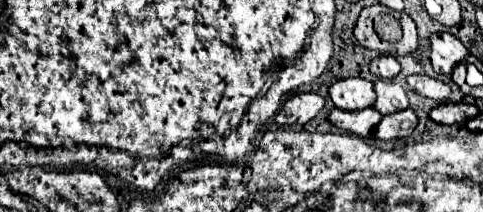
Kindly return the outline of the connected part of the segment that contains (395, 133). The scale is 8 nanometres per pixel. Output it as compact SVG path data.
M405 108L403 112L383 116L383 120L379 122L379 128L375 128L375 138L379 138L379 140L407 138L415 126L417 126L415 112L411 108Z

